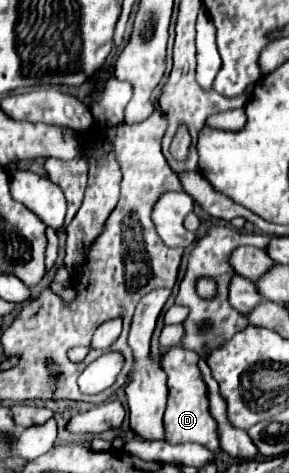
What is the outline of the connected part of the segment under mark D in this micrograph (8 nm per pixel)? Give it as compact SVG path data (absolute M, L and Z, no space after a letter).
M171 348L159 360L161 368L169 376L169 402L165 410L165 432L169 444L185 444L197 442L207 446L211 452L221 452L219 436L217 436L217 422L209 414L209 400L207 400L207 384L199 370L199 356L185 348Z

